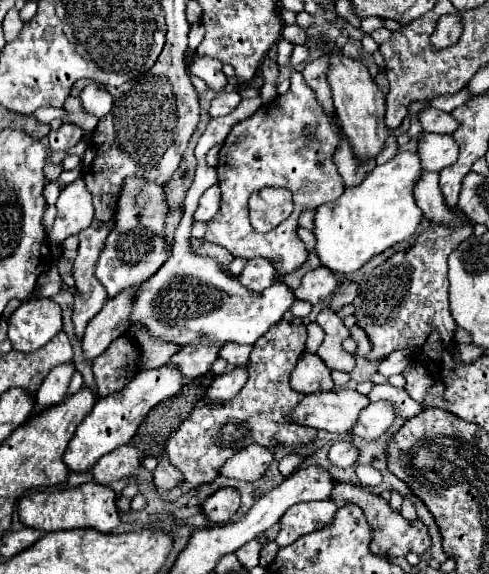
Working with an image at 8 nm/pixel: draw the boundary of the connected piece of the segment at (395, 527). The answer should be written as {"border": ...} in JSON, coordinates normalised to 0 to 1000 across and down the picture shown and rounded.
{"border":[[[687,836],[683,854],[679,854],[679,861],[675,861],[675,871],[695,871],[695,875],[703,875],[703,878],[728,878],[728,882],[740,885],[740,892],[744,892],[744,899],[748,899],[748,906],[753,906],[753,913],[757,913],[757,920],[761,920],[761,962],[765,962],[765,965],[830,969],[834,962],[851,962],[855,969],[863,969],[863,965],[875,958],[875,951],[879,951],[875,923],[871,923],[871,916],[867,916],[859,906],[851,906],[847,913],[830,909],[830,906],[822,902],[822,895],[806,892],[806,889],[798,885],[798,878],[793,878],[781,864],[761,861],[761,857],[753,857],[748,850],[724,843],[724,840]]]}

